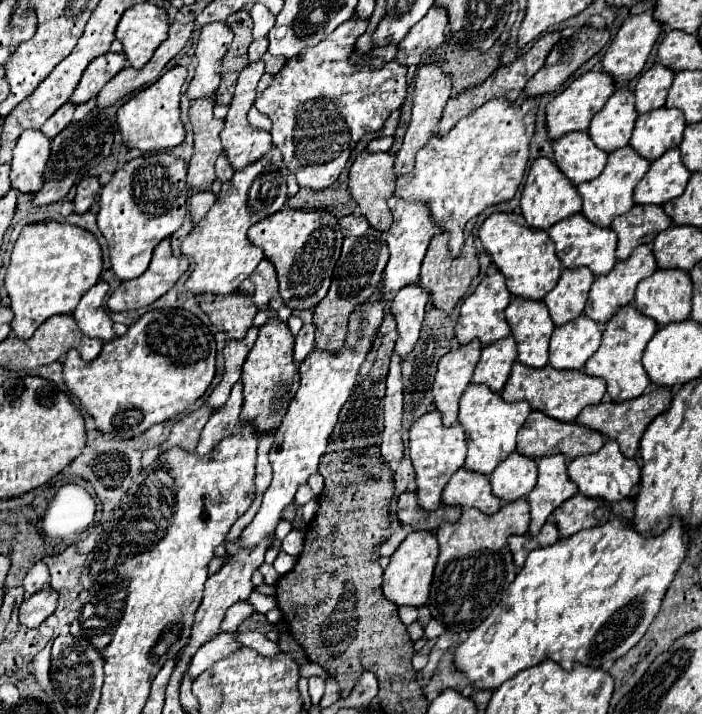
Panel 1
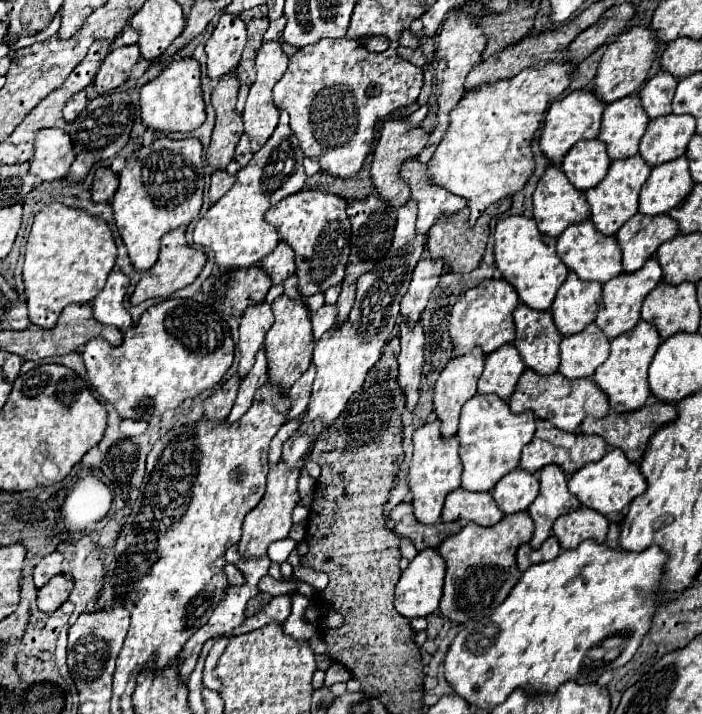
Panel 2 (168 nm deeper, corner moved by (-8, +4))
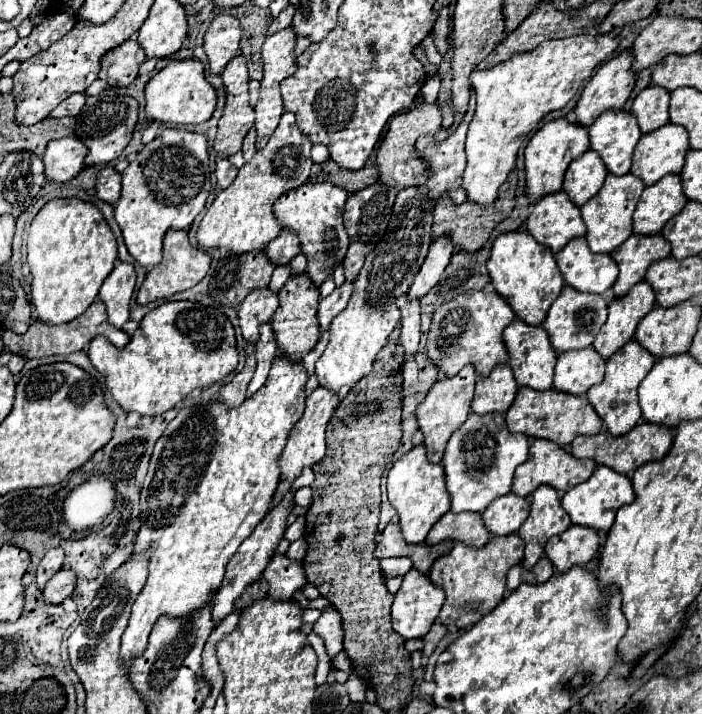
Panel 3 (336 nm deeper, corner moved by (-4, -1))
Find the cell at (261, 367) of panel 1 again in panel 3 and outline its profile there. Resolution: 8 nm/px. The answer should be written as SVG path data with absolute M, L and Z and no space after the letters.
M301 273L301 275L291 275L283 289L279 291L279 307L271 319L271 327L275 331L275 339L279 349L287 355L291 361L299 361L321 335L319 321L317 321L317 305L319 305L319 287L313 285L313 281Z

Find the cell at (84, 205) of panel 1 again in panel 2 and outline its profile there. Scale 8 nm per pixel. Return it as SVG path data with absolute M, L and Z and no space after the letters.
M97 168L95 178L93 178L93 186L91 186L91 200L93 202L107 202L113 198L115 190L117 190L117 174L111 172L111 168Z

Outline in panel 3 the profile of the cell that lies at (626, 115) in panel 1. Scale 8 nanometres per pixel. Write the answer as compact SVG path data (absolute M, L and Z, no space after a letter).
M605 111L589 127L591 149L599 153L611 175L627 175L633 149L641 137L637 121L627 111Z

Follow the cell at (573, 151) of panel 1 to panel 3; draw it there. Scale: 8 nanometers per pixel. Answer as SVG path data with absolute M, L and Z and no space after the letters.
M589 149L579 159L571 161L565 173L563 191L577 207L581 207L601 189L605 177L607 169L603 167L603 161L599 159L599 155L595 155L595 151Z

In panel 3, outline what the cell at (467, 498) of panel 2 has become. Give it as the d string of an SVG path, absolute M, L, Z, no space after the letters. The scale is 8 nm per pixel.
M449 511L449 515L443 515L443 519L439 519L439 523L435 523L435 527L429 531L425 543L437 545L445 539L461 541L469 547L483 547L491 537L487 535L487 531L483 531L481 515L451 515Z

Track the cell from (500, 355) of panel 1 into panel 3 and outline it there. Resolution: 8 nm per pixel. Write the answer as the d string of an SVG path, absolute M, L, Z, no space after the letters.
M499 365L487 379L477 381L475 397L471 401L471 411L477 415L507 413L517 391L519 385L511 375L509 365Z

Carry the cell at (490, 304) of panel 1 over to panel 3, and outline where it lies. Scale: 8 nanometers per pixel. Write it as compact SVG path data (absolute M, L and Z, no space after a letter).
M467 291L453 301L435 309L431 329L425 343L425 355L445 373L457 375L465 365L475 365L481 377L487 377L497 365L507 365L507 349L503 343L503 329L515 319L513 309L495 291Z

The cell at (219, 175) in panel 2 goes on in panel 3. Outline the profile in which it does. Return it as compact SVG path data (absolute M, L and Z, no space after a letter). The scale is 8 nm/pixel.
M217 159L217 169L215 169L215 175L217 175L217 185L221 189L225 189L235 177L237 177L237 167L233 167L229 163L229 159Z

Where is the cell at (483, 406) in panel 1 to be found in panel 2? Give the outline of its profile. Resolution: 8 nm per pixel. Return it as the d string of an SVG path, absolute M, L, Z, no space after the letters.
M475 394L463 404L459 422L459 442L463 460L463 488L485 492L491 490L507 472L519 466L521 448L531 442L535 434L535 414L525 410L521 414L511 412L505 400L497 394Z

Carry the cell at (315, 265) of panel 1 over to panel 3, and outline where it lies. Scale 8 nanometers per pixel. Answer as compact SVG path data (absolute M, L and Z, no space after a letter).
M305 183L299 185L285 195L281 195L279 201L275 201L273 211L279 223L285 229L293 229L301 239L301 249L307 253L307 275L313 279L315 285L321 285L325 277L333 273L337 263L343 261L347 253L347 231L343 227L343 207L349 193L343 187L337 187L333 183Z

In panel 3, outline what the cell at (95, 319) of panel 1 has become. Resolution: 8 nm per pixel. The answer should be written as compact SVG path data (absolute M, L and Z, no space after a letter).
M117 261L115 269L109 273L109 277L103 281L99 299L107 305L109 323L115 327L123 327L129 319L129 303L135 291L137 273L131 263Z

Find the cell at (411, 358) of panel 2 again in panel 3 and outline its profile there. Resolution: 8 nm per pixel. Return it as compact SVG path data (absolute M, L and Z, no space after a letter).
M401 295L397 299L397 307L401 309L399 343L405 347L405 359L409 359L415 355L415 351L419 347L419 317L421 317L419 299L409 299L407 295Z

